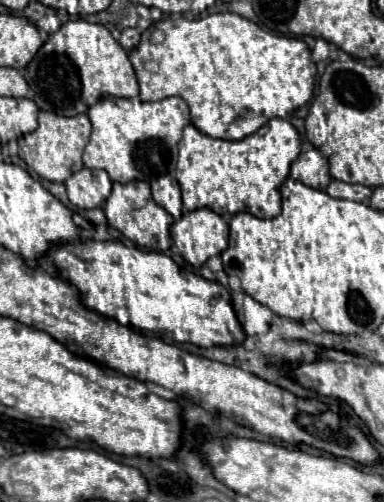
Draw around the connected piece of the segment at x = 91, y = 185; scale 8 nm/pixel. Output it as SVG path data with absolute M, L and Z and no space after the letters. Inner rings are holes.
M82 168L80 172L72 174L64 184L68 190L68 200L82 210L98 208L108 200L112 192L112 180L104 170Z

